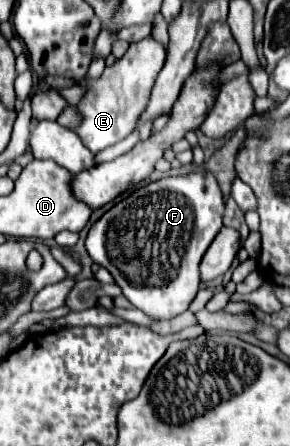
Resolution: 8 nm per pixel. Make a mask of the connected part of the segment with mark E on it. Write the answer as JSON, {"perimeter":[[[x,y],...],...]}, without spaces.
{"perimeter":[[[147,36],[141,42],[131,44],[125,56],[119,58],[113,66],[105,68],[99,80],[85,82],[89,86],[89,92],[77,106],[79,112],[83,114],[83,122],[79,128],[75,128],[75,132],[93,154],[105,150],[111,144],[121,142],[133,132],[141,112],[147,106],[153,82],[163,64],[165,64],[165,48],[153,36]]]}

